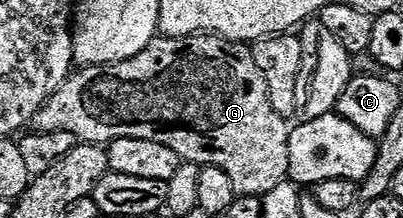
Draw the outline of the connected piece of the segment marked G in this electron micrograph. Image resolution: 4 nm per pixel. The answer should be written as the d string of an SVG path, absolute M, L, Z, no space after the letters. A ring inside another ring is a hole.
M201 33L185 39L157 37L144 49L122 61L103 67L73 70L68 79L44 102L34 116L38 131L74 133L80 143L107 145L116 139L158 141L166 149L174 149L181 161L203 167L217 167L230 177L237 196L263 197L270 189L285 182L288 175L289 124L270 105L270 93L258 65L254 65L252 49L246 43L232 43L218 35Z

